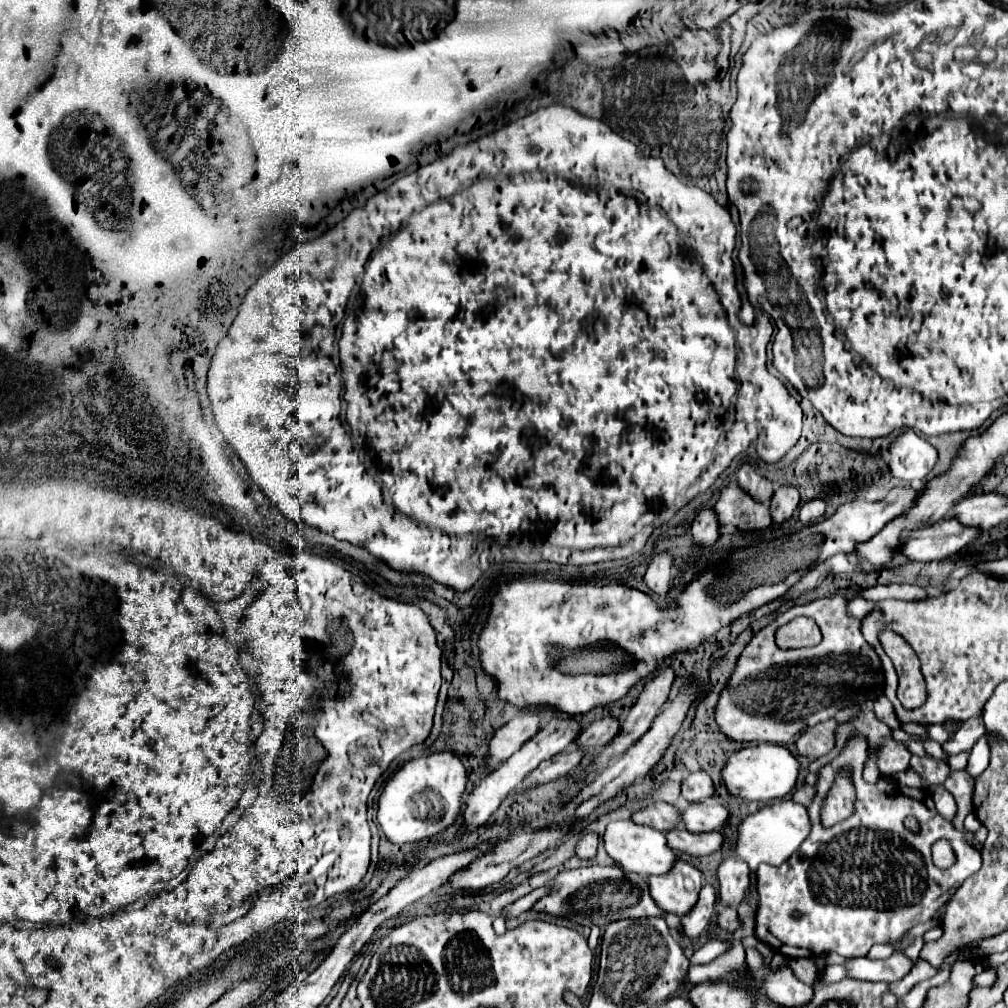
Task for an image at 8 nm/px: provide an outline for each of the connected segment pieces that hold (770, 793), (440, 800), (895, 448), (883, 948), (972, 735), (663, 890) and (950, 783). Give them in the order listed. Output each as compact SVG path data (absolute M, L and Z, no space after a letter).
M759 743L735 751L723 765L721 779L733 797L765 803L785 797L793 789L797 781L797 773L799 773L799 761L789 749L771 743Z
M433 753L404 763L387 781L378 799L377 819L391 843L417 843L451 827L461 811L461 793L465 789L465 767L451 753Z
M903 431L897 435L889 447L883 451L883 461L891 477L905 483L921 481L933 469L937 461L937 451L915 431Z
M883 943L883 945L873 945L871 951L867 953L867 957L869 957L869 959L885 959L885 957L889 957L891 953L893 953L893 945Z
M971 719L969 723L963 723L961 729L953 735L951 741L947 741L943 745L943 751L953 755L953 753L961 753L973 747L973 743L985 733L985 725L981 723L981 719Z
M677 859L667 873L649 877L651 897L667 913L689 913L697 901L699 889L701 871L683 859Z
M955 771L955 773L951 773L947 779L945 779L945 783L943 783L943 787L955 797L955 801L957 801L957 817L953 819L953 825L957 825L957 829L961 829L961 831L965 831L965 827L963 827L963 819L967 817L967 813L971 813L971 795L973 795L973 783L975 783L975 779L967 773L967 771Z

